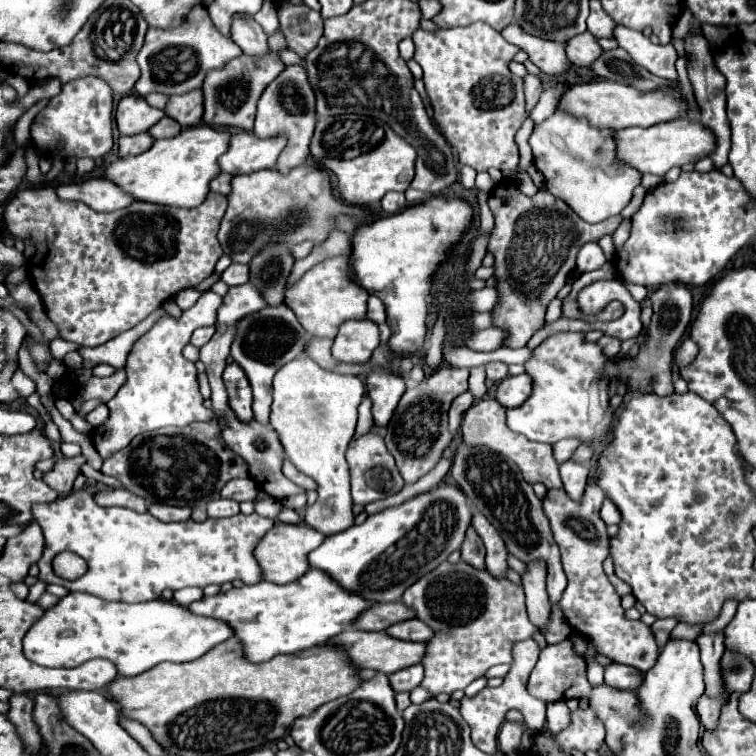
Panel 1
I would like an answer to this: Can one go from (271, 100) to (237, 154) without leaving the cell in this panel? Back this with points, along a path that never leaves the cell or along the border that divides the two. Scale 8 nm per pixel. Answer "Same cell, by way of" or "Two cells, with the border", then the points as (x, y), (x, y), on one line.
Two cells, with the border (253, 132), (258, 139), (273, 139), (279, 136), (285, 136), (287, 139), (286, 148), (280, 153), (274, 168)

